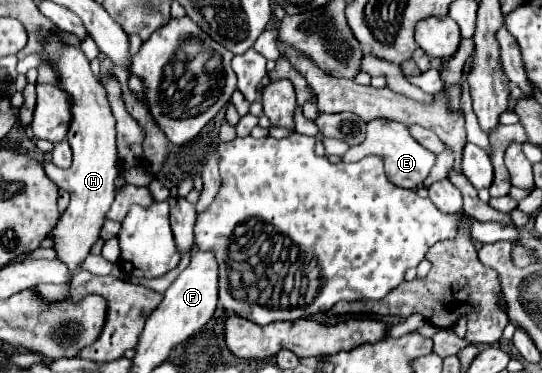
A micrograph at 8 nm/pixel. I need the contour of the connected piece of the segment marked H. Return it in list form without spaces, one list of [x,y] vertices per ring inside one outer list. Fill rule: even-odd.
[[[50,33],[44,41],[44,51],[28,55],[18,61],[16,71],[26,75],[28,69],[38,69],[42,63],[50,63],[56,67],[60,75],[60,89],[68,93],[72,103],[72,123],[68,129],[68,143],[74,151],[74,163],[70,169],[58,169],[52,163],[44,163],[46,175],[58,187],[70,193],[70,205],[66,213],[60,217],[56,227],[52,229],[56,239],[56,253],[60,261],[68,265],[74,273],[84,257],[90,253],[90,247],[96,243],[100,227],[106,219],[106,213],[114,201],[116,187],[114,181],[118,177],[118,159],[116,159],[116,131],[114,131],[114,115],[110,111],[104,85],[90,71],[90,61],[82,53],[80,45],[68,45],[58,33]],[[96,141],[96,145],[94,145]]]

